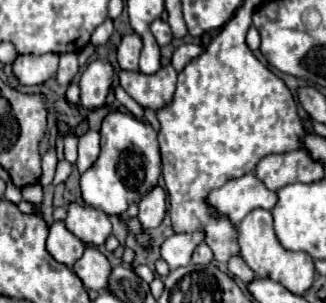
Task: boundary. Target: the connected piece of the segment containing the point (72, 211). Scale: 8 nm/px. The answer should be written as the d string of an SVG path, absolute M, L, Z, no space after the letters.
M72 203L68 207L68 217L64 223L82 243L94 245L94 247L104 245L112 233L108 215L96 207Z

